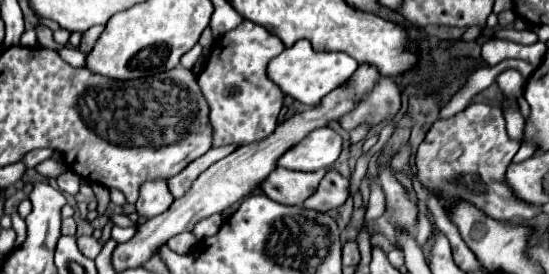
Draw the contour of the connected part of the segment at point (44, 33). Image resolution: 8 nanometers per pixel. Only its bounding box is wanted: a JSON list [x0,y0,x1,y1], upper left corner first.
[37,26,63,50]

